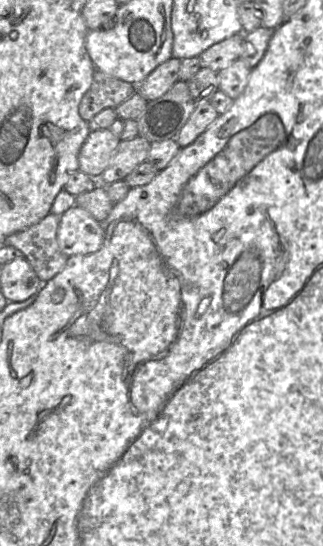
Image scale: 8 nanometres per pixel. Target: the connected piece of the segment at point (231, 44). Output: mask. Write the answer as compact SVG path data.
M240 33L213 44L199 55L201 67L210 68L215 72L226 68L240 58L242 43L243 33Z

